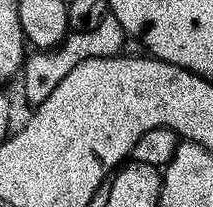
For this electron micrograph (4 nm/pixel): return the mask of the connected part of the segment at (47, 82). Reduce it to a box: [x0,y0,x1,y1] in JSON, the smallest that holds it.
[23,17,127,105]

